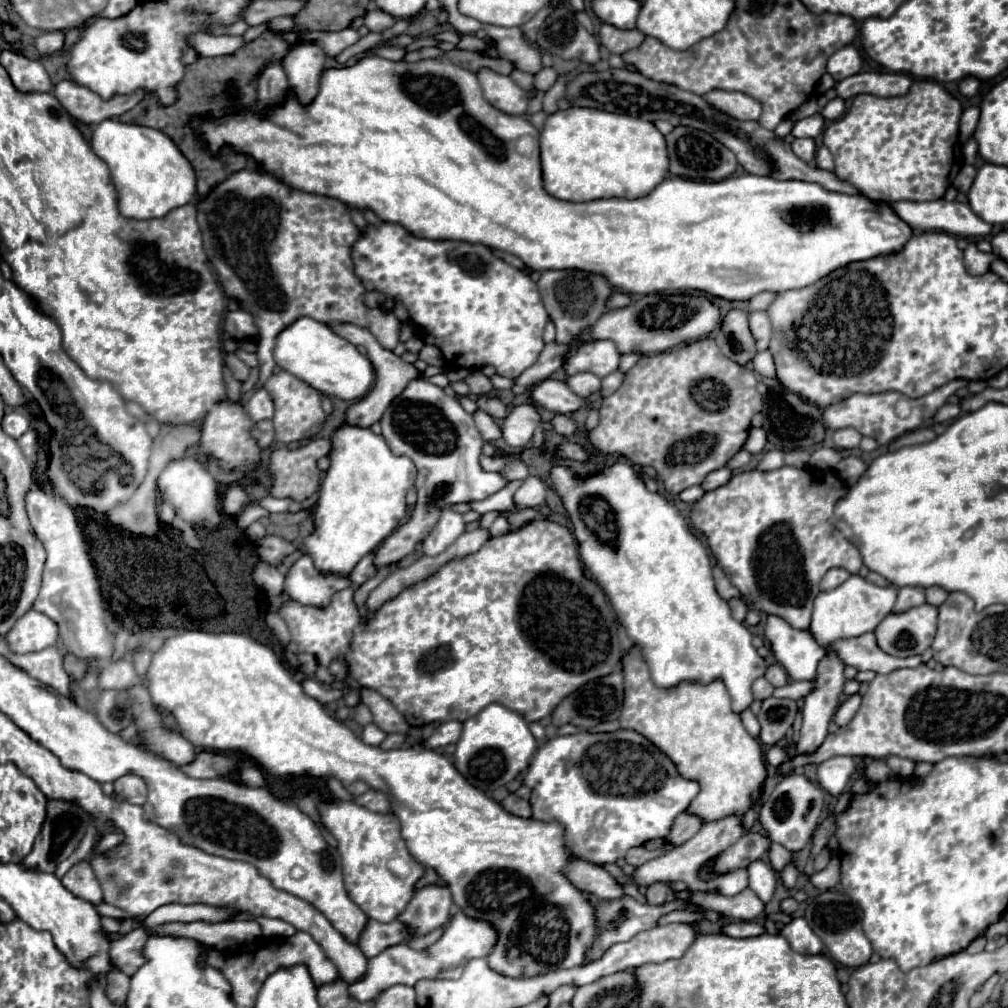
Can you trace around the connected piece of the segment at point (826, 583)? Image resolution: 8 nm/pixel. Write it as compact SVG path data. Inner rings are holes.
M831 568L831 570L823 576L819 588L821 588L821 590L833 590L835 586L843 584L849 576L851 576L851 574L849 574L847 570L843 570L843 568Z

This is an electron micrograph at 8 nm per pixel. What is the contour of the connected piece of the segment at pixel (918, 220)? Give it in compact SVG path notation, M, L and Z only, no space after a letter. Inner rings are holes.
M889 202L889 206L913 228L913 230L941 230L953 236L975 238L987 236L993 226L983 222L967 204L963 202Z

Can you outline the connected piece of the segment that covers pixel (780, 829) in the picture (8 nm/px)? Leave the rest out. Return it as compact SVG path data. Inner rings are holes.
M797 774L785 776L775 786L775 790L767 798L767 802L761 806L759 820L761 820L763 828L767 830L767 836L773 842L779 842L785 848L797 852L807 844L807 840L811 838L811 834L815 832L815 828L817 828L817 824L821 820L823 806L825 806L823 798L825 798L825 792L821 790L819 784L813 784L805 776L797 776Z

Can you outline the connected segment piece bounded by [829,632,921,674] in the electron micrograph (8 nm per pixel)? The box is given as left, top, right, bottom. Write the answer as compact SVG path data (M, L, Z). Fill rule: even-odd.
M867 632L857 638L845 638L845 640L833 642L829 648L847 666L853 666L857 670L873 670L877 674L889 674L897 668L905 668L905 666L915 668L921 664L921 656L895 658L895 656L879 650L873 632Z

